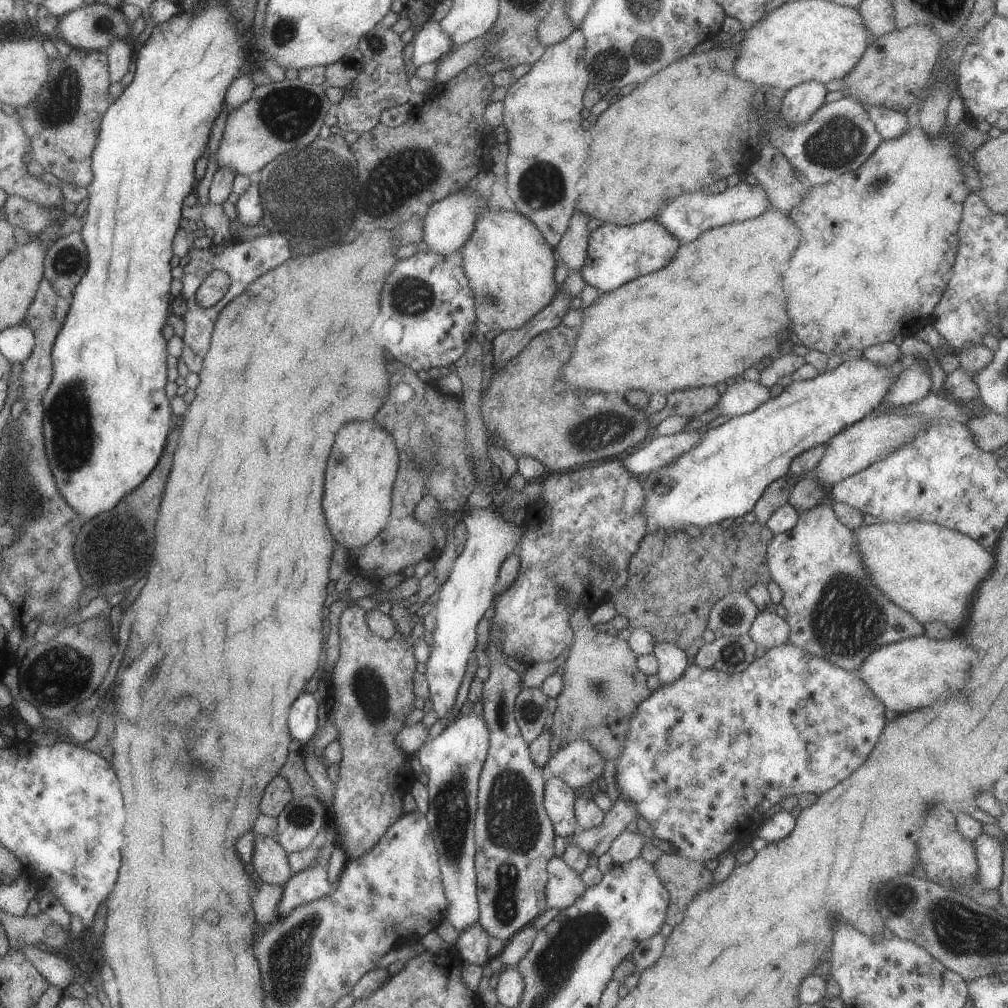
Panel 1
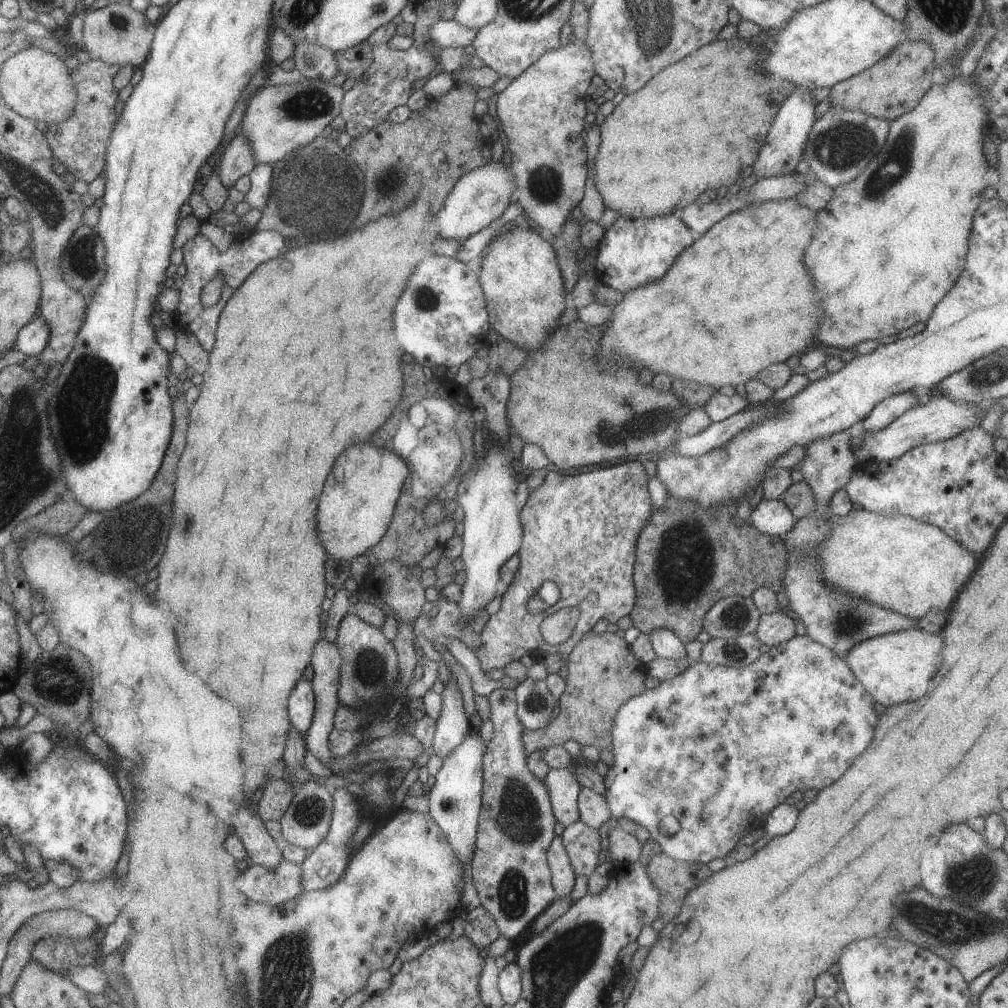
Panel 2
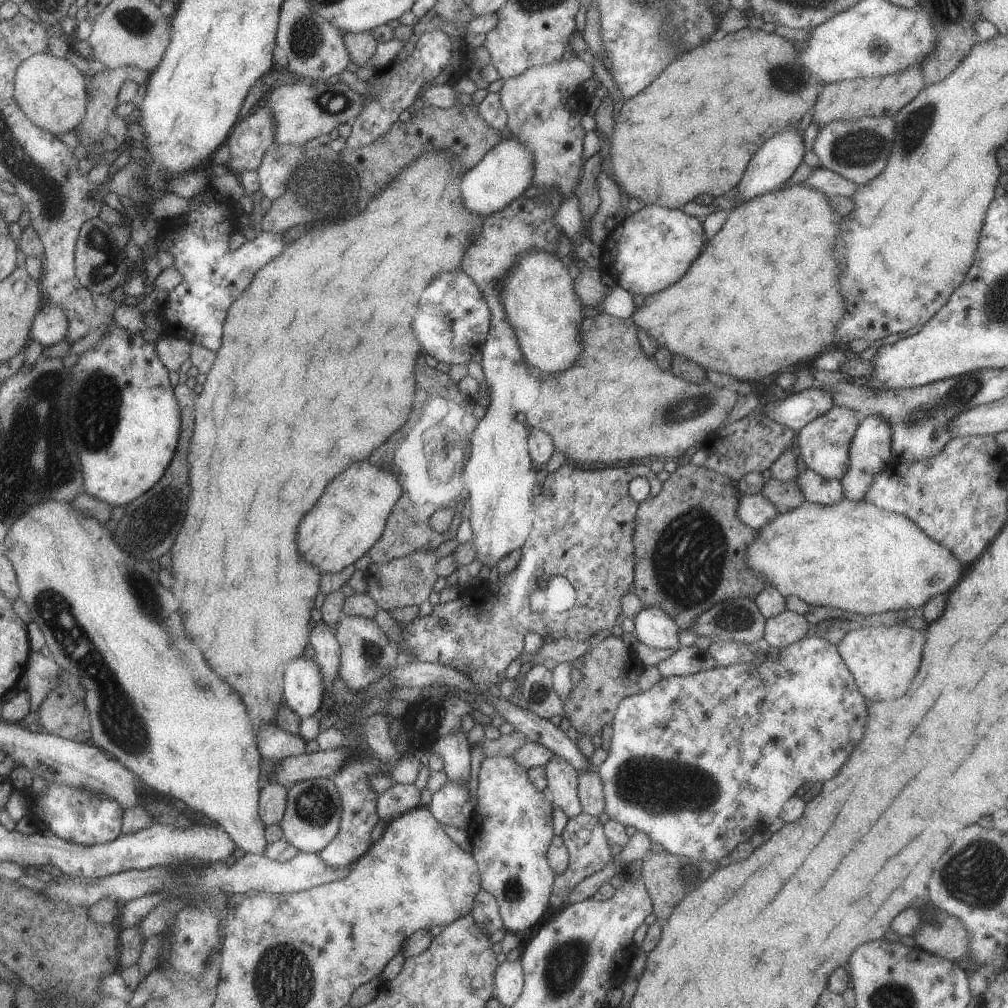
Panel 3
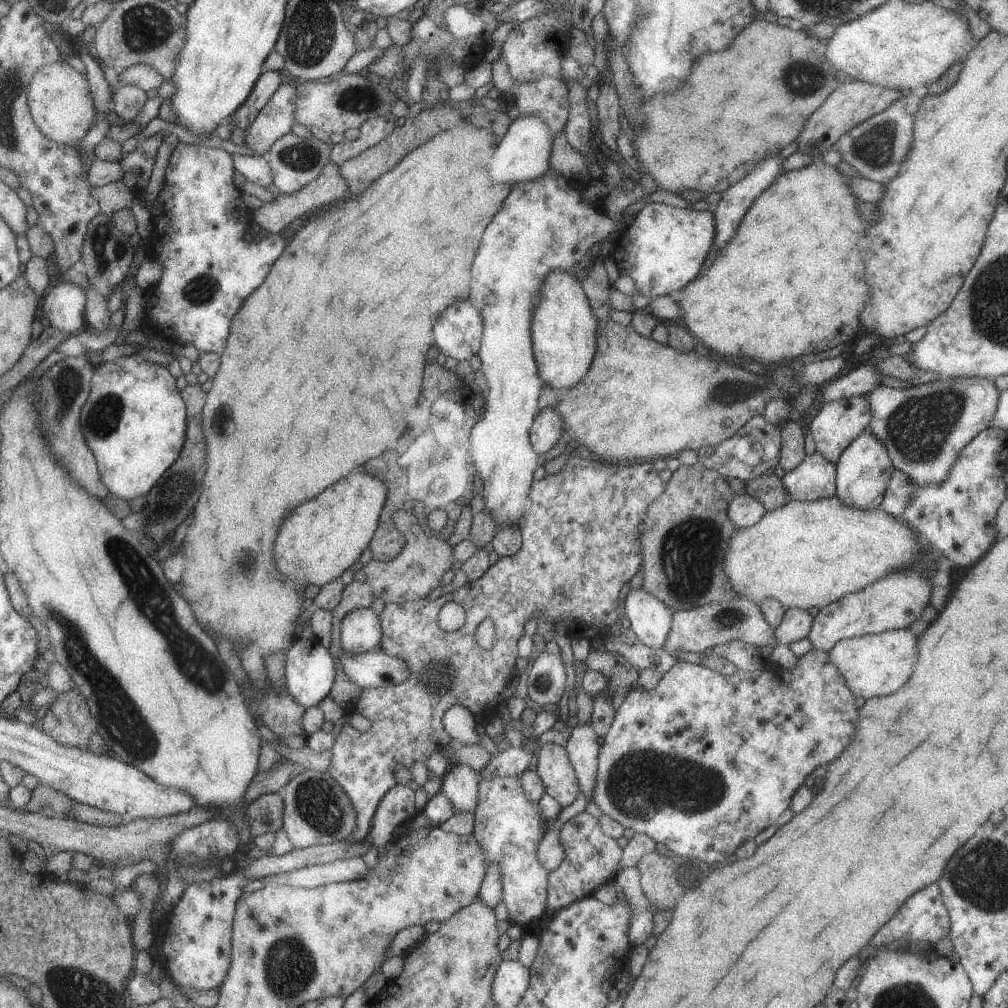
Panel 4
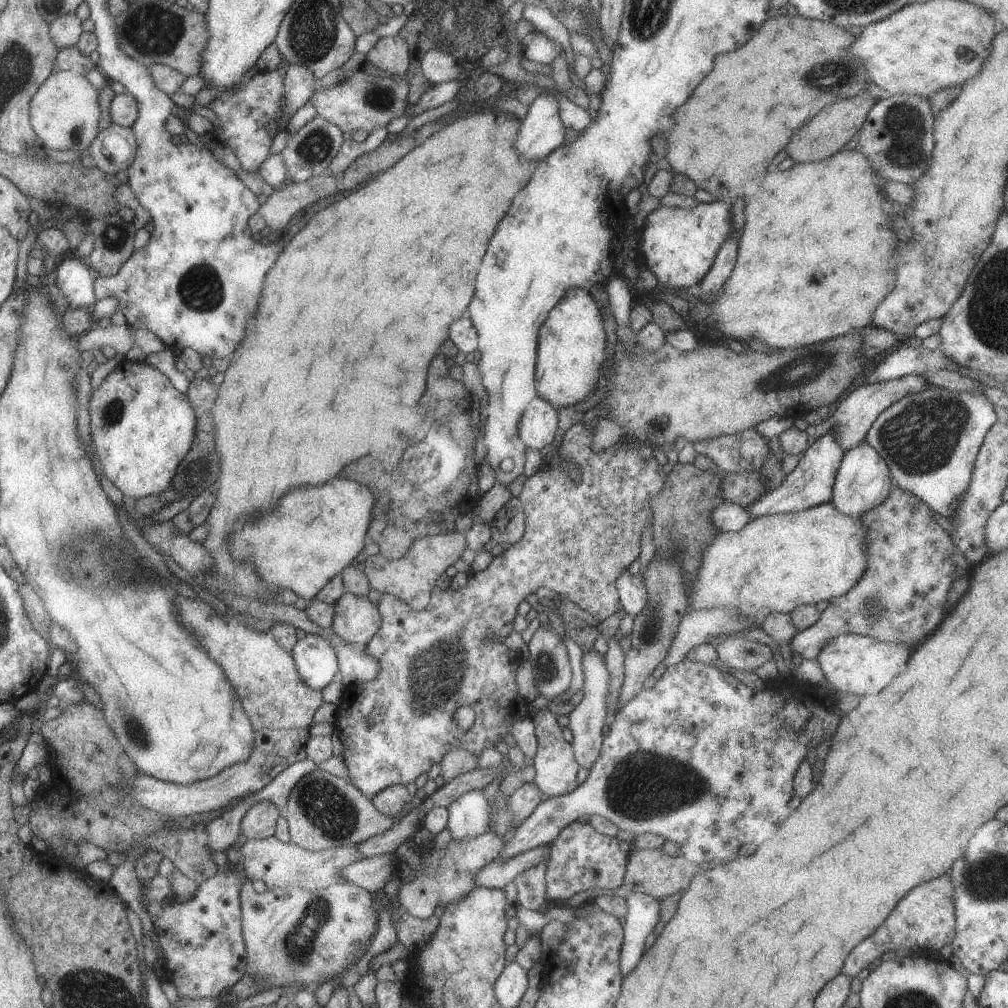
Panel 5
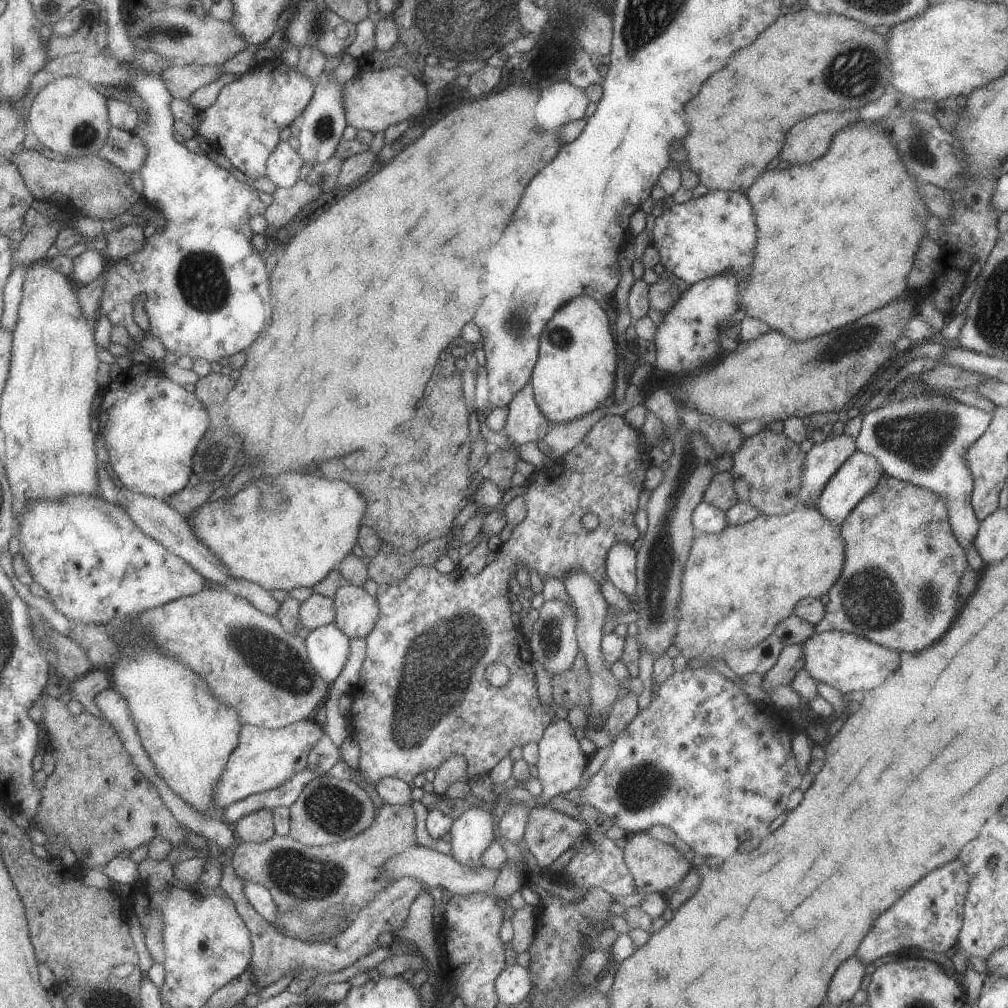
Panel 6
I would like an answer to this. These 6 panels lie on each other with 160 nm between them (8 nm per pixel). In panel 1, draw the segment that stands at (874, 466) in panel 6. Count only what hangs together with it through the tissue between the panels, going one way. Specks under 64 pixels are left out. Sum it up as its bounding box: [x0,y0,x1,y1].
[885,357,930,406]

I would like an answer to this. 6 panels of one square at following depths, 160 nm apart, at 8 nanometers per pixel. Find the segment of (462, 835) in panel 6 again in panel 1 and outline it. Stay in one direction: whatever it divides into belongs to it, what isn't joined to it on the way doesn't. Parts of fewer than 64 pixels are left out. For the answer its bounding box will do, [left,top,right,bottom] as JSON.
[424,507,522,719]

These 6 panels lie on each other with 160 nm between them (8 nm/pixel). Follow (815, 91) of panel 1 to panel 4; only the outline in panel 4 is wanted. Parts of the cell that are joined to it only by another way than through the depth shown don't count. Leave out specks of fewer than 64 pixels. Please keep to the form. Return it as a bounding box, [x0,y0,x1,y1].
[711,158,782,252]

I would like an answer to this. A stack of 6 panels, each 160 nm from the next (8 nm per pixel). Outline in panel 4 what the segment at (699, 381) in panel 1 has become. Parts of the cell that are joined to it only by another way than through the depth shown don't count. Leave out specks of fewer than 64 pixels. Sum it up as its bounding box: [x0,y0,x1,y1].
[673,159,870,367]

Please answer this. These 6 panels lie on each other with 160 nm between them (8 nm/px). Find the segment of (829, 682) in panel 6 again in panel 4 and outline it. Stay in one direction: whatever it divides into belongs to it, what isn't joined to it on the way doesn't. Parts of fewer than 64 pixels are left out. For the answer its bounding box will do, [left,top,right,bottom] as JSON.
[828,629,917,698]

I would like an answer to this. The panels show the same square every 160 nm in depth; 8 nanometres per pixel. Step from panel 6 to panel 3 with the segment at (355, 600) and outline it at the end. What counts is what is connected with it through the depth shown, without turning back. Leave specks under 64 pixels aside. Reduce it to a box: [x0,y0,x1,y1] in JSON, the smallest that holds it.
[334,615,399,690]

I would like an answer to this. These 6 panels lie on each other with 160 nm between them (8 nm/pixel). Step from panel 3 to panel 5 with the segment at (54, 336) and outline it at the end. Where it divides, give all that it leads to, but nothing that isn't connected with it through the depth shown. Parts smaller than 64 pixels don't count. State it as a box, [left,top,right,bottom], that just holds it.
[49,257,97,307]

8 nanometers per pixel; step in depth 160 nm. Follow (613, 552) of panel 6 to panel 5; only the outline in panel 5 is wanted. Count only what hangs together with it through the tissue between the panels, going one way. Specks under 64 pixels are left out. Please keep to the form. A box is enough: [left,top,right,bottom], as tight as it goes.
[615,570,646,615]

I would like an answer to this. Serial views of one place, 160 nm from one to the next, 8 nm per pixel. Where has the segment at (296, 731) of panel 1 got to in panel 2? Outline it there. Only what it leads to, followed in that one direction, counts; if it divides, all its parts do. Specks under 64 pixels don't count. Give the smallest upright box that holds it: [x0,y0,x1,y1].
[286,676,314,733]

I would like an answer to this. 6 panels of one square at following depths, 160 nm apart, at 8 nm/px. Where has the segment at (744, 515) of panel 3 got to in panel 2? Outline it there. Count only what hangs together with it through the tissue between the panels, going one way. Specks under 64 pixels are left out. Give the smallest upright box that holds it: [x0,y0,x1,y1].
[748,499,796,538]

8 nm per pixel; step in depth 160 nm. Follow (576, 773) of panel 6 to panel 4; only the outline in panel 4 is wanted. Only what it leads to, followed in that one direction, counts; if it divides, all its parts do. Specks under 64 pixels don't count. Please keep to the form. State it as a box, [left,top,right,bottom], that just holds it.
[535,743,580,808]

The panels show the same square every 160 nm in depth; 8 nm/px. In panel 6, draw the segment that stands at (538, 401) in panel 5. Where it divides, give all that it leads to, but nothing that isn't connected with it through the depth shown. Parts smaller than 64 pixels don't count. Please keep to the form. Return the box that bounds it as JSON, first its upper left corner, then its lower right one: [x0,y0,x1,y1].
[501,381,550,446]

